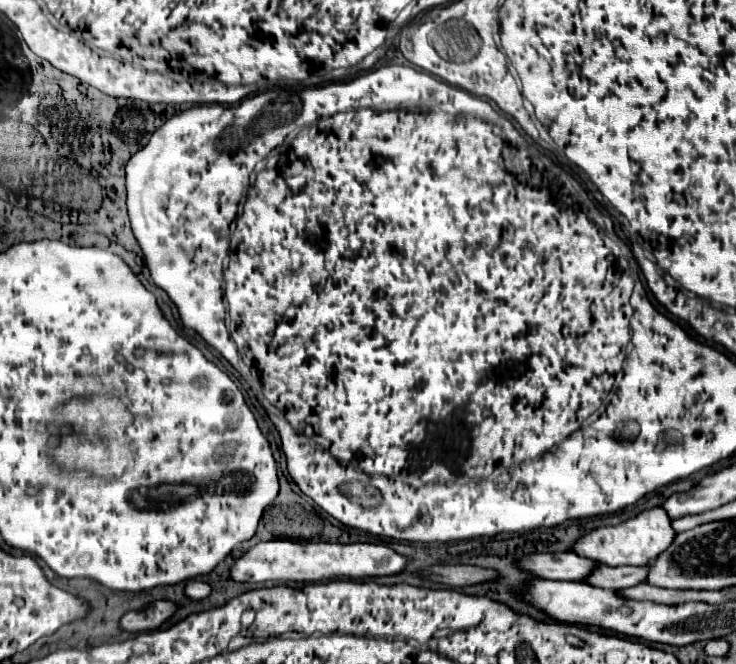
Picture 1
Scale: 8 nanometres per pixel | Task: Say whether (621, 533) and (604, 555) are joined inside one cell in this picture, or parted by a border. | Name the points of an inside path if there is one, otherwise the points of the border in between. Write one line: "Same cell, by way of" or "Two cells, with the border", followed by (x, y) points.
Same cell, by way of (614, 545)

